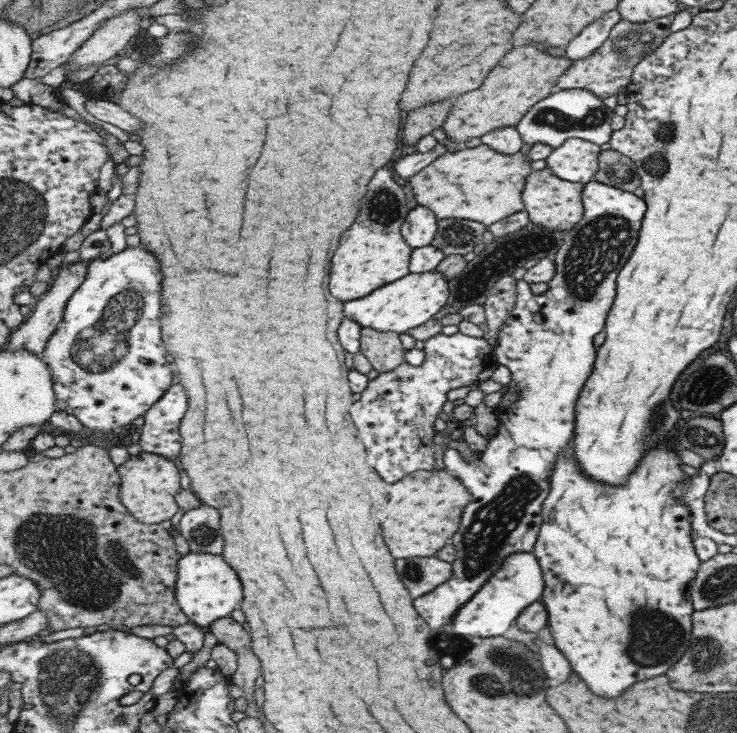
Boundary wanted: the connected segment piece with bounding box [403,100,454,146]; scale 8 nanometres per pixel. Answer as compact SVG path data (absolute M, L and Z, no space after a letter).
M454 101L428 104L427 107L412 111L407 114L405 136L403 143L414 146L425 136L429 136L433 130L443 128L452 112Z

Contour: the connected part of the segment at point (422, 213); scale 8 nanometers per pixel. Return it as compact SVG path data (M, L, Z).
M413 208L403 224L403 236L411 248L429 246L437 234L437 218L429 208Z

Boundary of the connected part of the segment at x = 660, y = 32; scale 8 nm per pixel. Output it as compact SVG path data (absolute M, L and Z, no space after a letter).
M663 16L649 20L649 22L635 23L621 19L611 30L603 44L587 58L572 62L571 68L564 72L564 75L555 86L555 92L570 89L580 89L591 92L603 100L605 97L614 95L622 90L631 80L632 70L647 53L651 53L663 39L669 35L669 26L673 18Z

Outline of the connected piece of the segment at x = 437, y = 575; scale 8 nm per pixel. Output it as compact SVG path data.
M407 558L397 560L397 570L401 572L401 580L409 584L409 592L413 598L429 595L437 586L448 582L453 573L453 565L433 558Z

